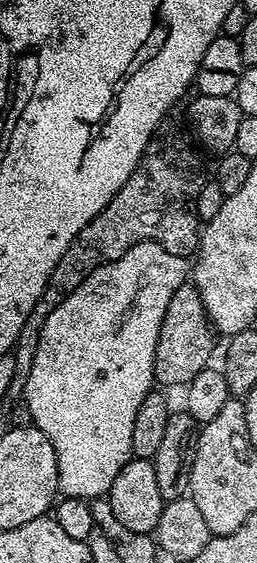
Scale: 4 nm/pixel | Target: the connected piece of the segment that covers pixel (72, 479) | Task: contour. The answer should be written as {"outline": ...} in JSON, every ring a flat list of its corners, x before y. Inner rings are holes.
{"outline":[[150,240,139,242,131,246,120,256,118,260,112,260,106,264,98,264,93,273,79,286,69,289,67,298,47,314,47,318,41,327,39,334,39,346,35,350,35,362,31,366,31,374,27,378,27,386,23,393,23,399,31,410,33,424,47,434,51,446,55,446,55,458,57,459,57,486,62,497,99,498,108,493,111,482,115,482,115,474,123,470,123,466,133,456,131,444,131,432,134,429,135,416,143,398,154,387,153,367,155,366,155,346,159,342,159,326,163,326,163,314,167,314,167,306,171,303,171,294,179,290,179,286,187,280,186,257,171,254,161,244]]}

